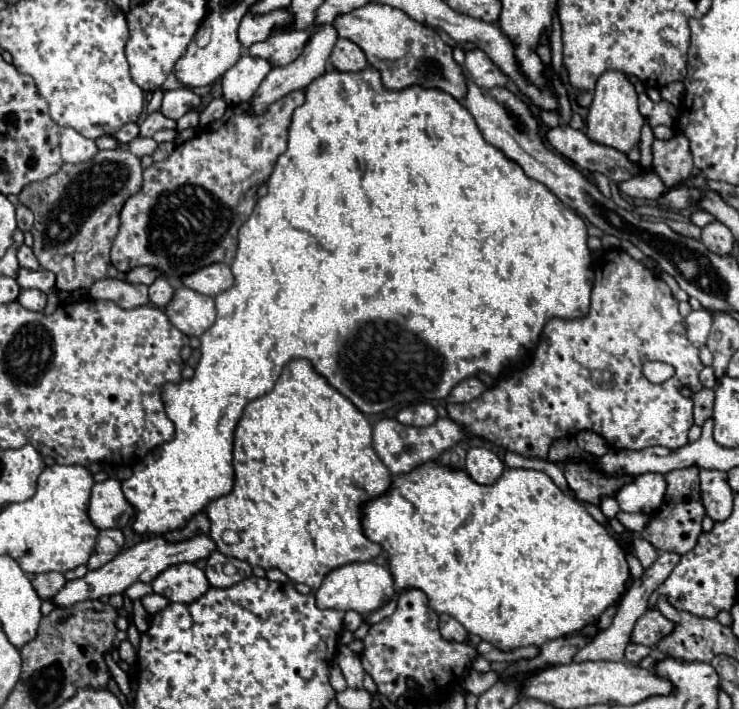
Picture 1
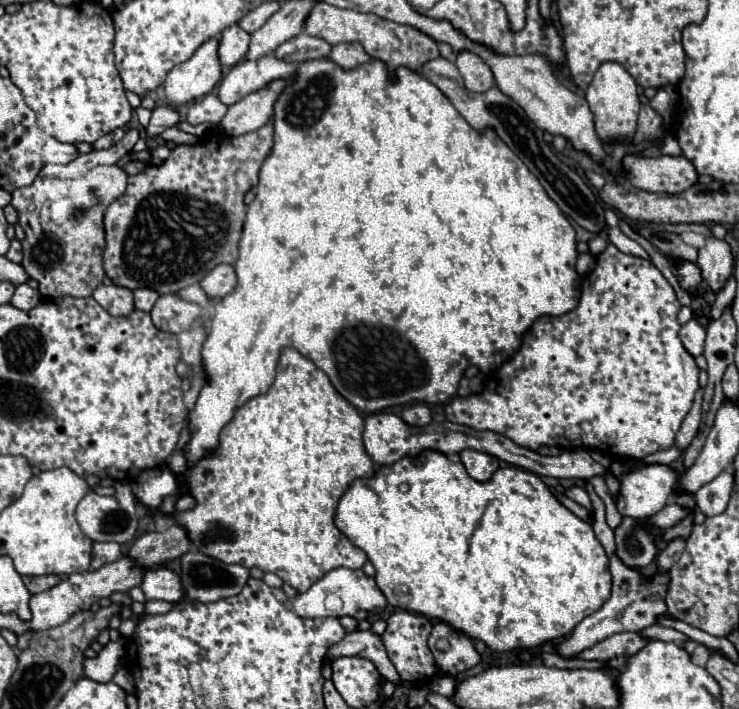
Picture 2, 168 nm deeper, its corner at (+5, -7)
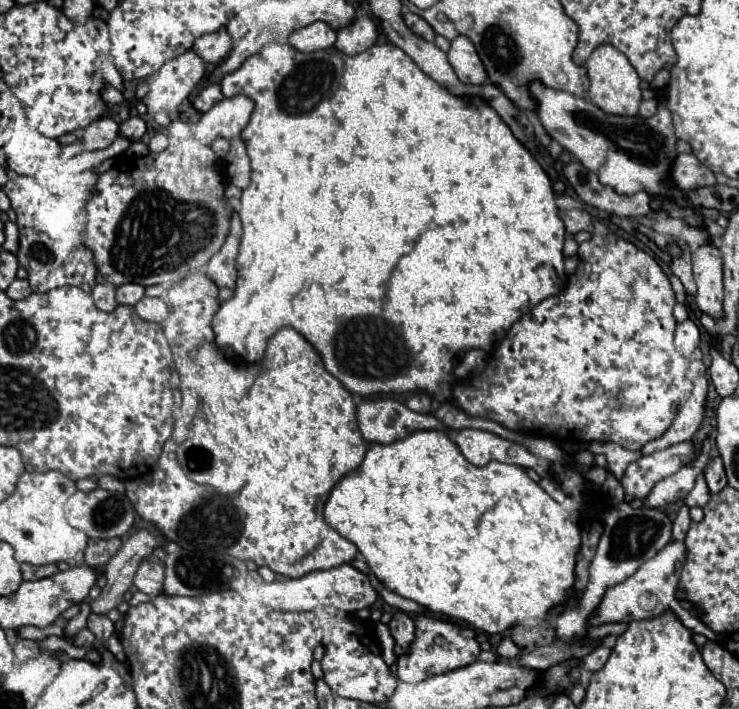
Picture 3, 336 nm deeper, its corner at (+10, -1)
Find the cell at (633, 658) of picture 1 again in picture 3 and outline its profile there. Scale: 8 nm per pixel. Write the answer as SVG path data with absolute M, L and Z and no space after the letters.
M596 646L596 648L582 660L582 668L590 670L590 672L596 672L596 670L600 670L600 668L606 664L608 656L610 656L610 648L606 648L606 646Z

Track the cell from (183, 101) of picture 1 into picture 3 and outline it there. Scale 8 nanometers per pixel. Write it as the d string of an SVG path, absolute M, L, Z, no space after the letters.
M132 116L132 118L124 120L120 124L120 130L118 130L120 136L124 136L124 138L128 138L132 142L140 140L144 136L144 132L146 132L146 122L140 116Z

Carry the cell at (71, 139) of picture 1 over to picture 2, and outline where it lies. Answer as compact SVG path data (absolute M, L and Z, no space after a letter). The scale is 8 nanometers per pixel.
M49 136L43 146L43 160L51 164L69 164L77 156L79 156L79 150L75 144L63 144L59 140L53 140L53 136Z

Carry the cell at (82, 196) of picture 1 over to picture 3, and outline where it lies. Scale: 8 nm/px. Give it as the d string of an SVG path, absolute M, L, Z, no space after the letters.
M86 170L70 180L66 186L66 194L60 200L44 202L42 190L30 176L18 176L14 172L8 174L10 180L2 188L16 212L16 224L20 228L20 248L16 252L20 266L28 270L28 282L34 292L48 292L58 286L78 286L84 292L90 292L96 284L96 264L92 260L92 252L82 246L84 236L84 204L92 196L98 174L94 170Z

